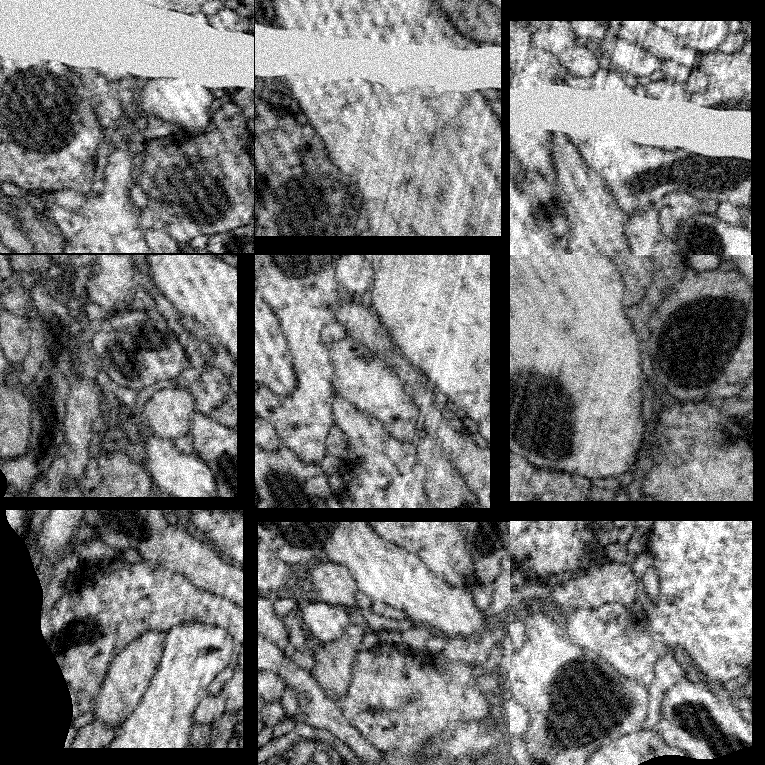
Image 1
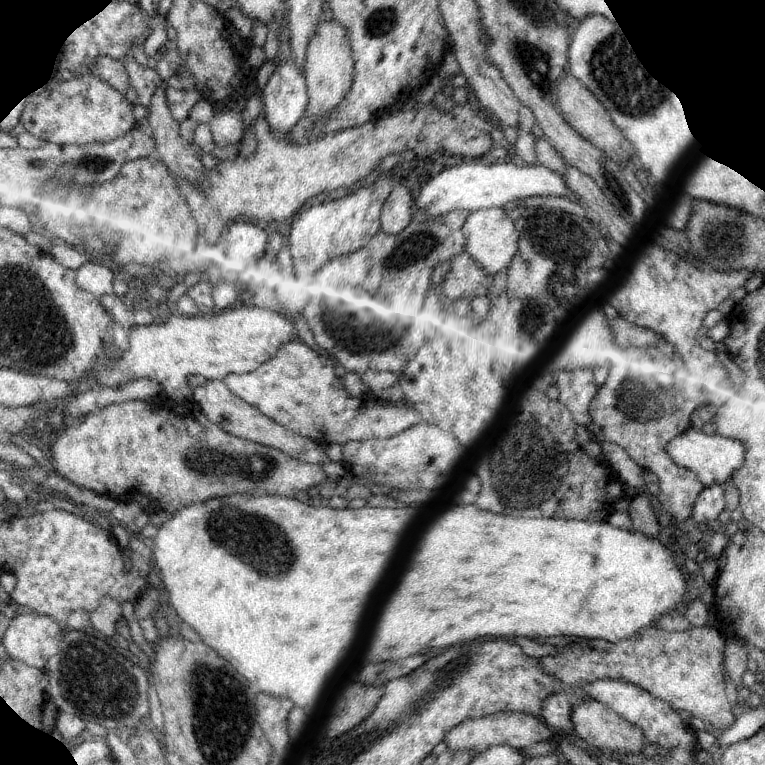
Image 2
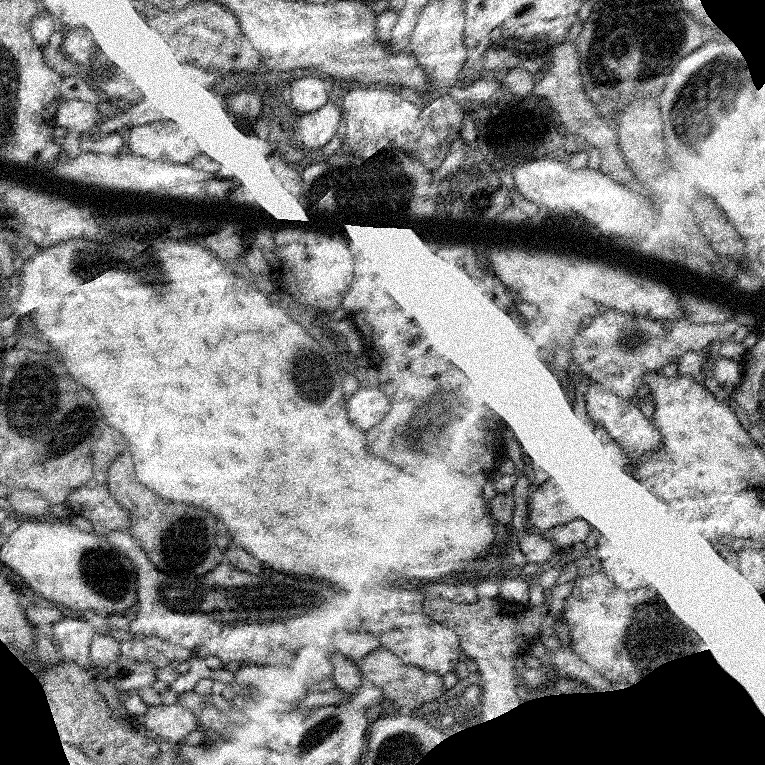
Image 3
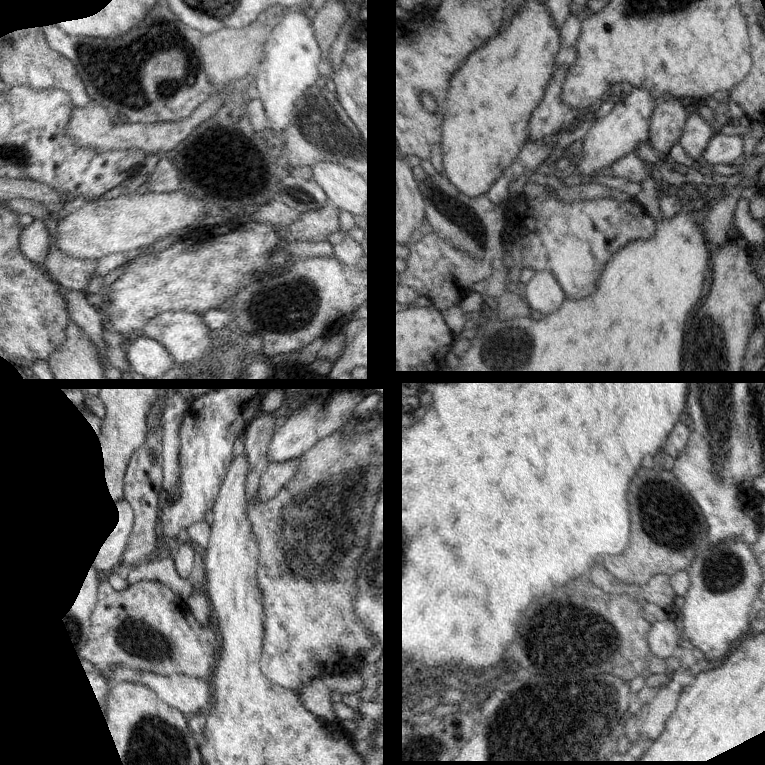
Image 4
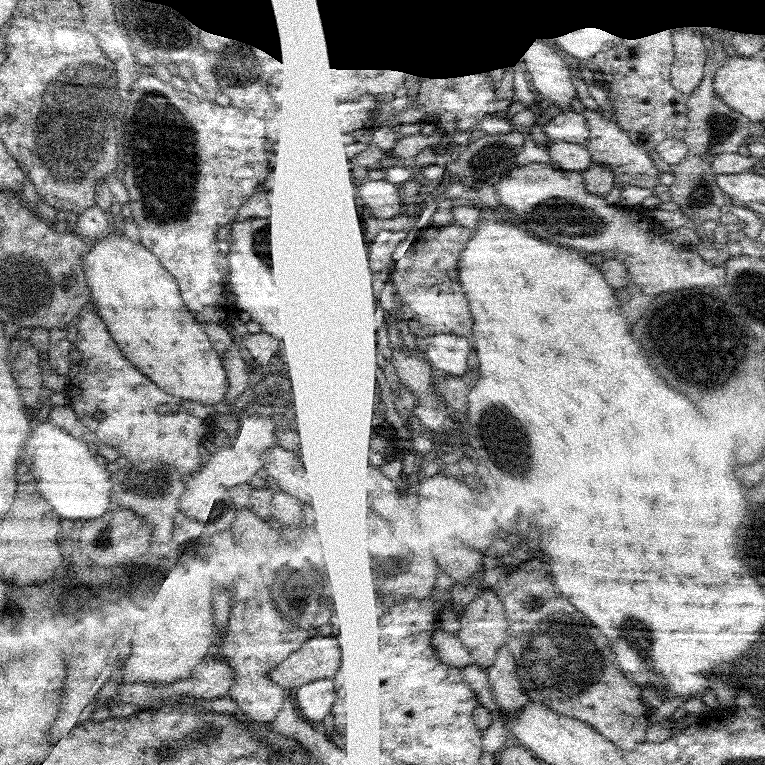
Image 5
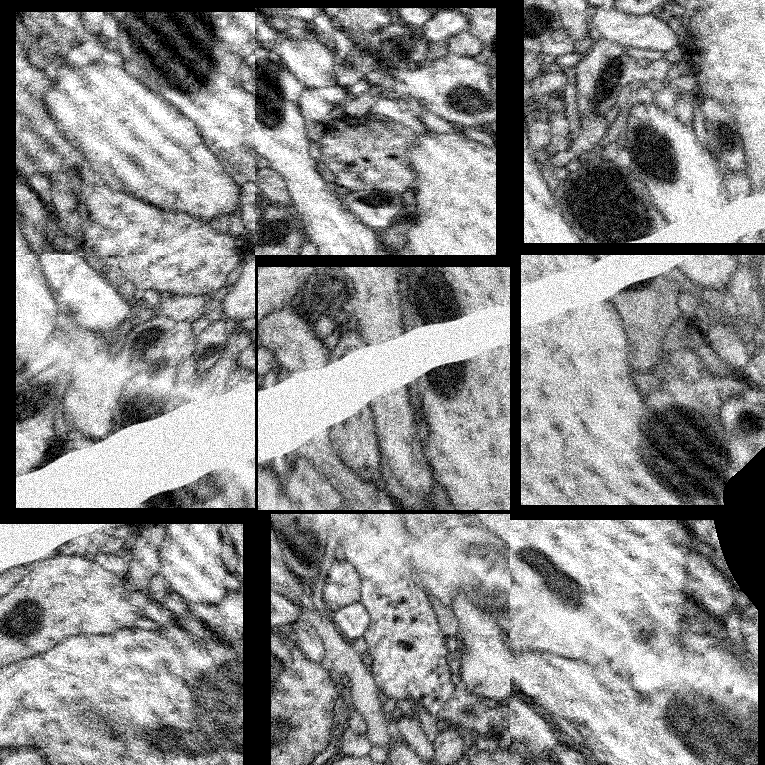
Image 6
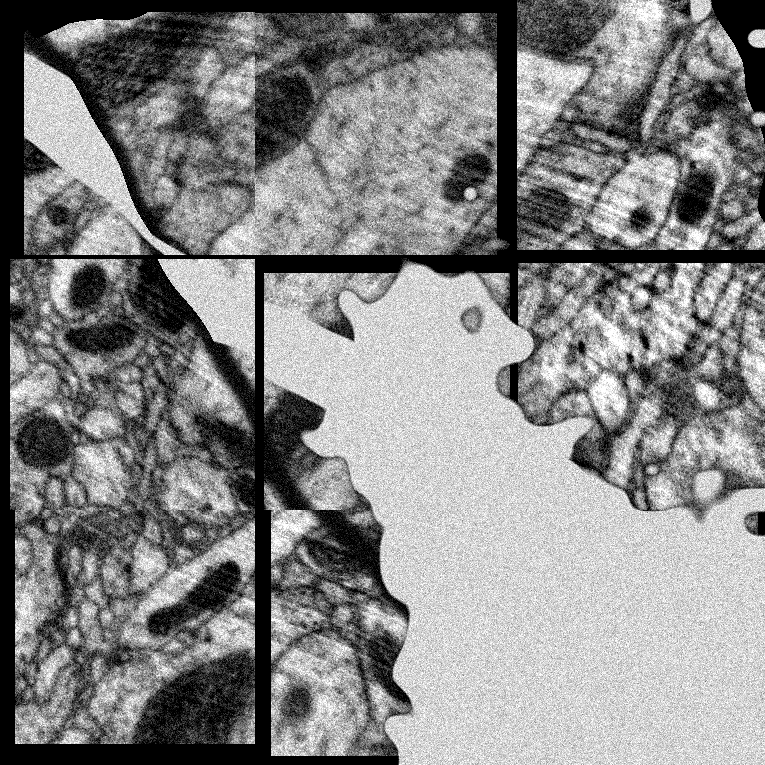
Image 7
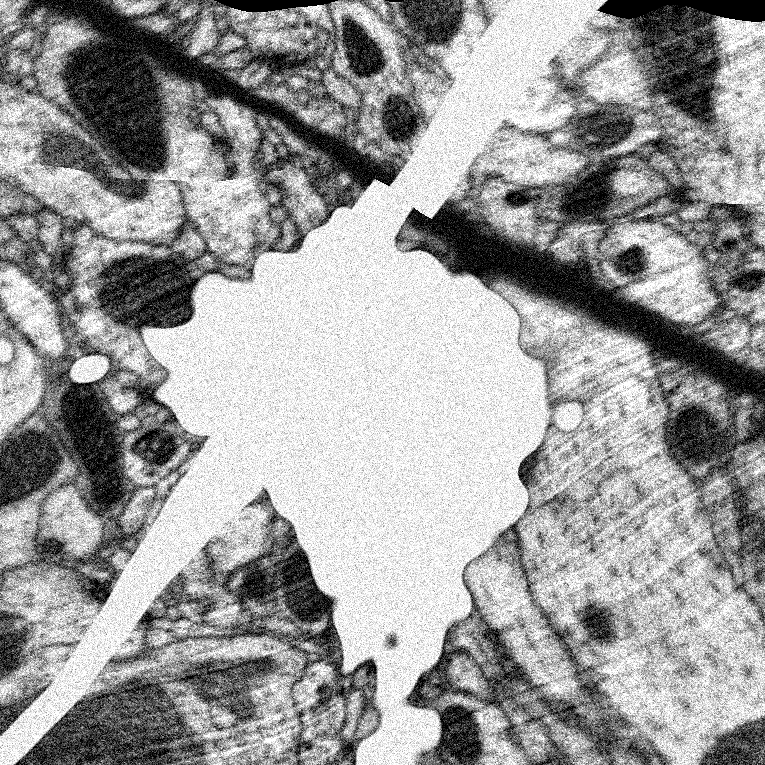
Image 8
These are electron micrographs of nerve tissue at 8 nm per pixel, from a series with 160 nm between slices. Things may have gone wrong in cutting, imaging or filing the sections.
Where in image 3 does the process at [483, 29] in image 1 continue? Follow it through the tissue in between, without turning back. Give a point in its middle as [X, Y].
[490, 632]

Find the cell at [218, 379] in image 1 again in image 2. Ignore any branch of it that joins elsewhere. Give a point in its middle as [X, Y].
[463, 276]

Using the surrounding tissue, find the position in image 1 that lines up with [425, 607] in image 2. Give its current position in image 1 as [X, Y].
[487, 181]

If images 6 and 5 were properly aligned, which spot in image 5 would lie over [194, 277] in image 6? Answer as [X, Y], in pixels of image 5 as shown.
[169, 457]

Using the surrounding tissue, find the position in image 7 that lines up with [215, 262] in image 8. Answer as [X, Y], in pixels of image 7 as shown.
[334, 616]

